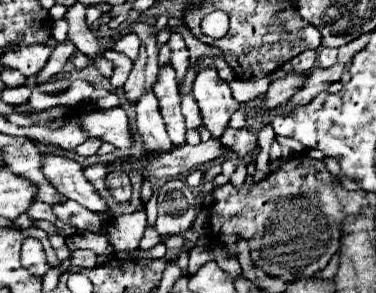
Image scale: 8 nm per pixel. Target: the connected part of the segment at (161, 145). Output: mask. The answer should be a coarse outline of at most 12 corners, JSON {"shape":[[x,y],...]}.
{"shape":[[153,91],[135,103],[143,155],[171,149]]}

